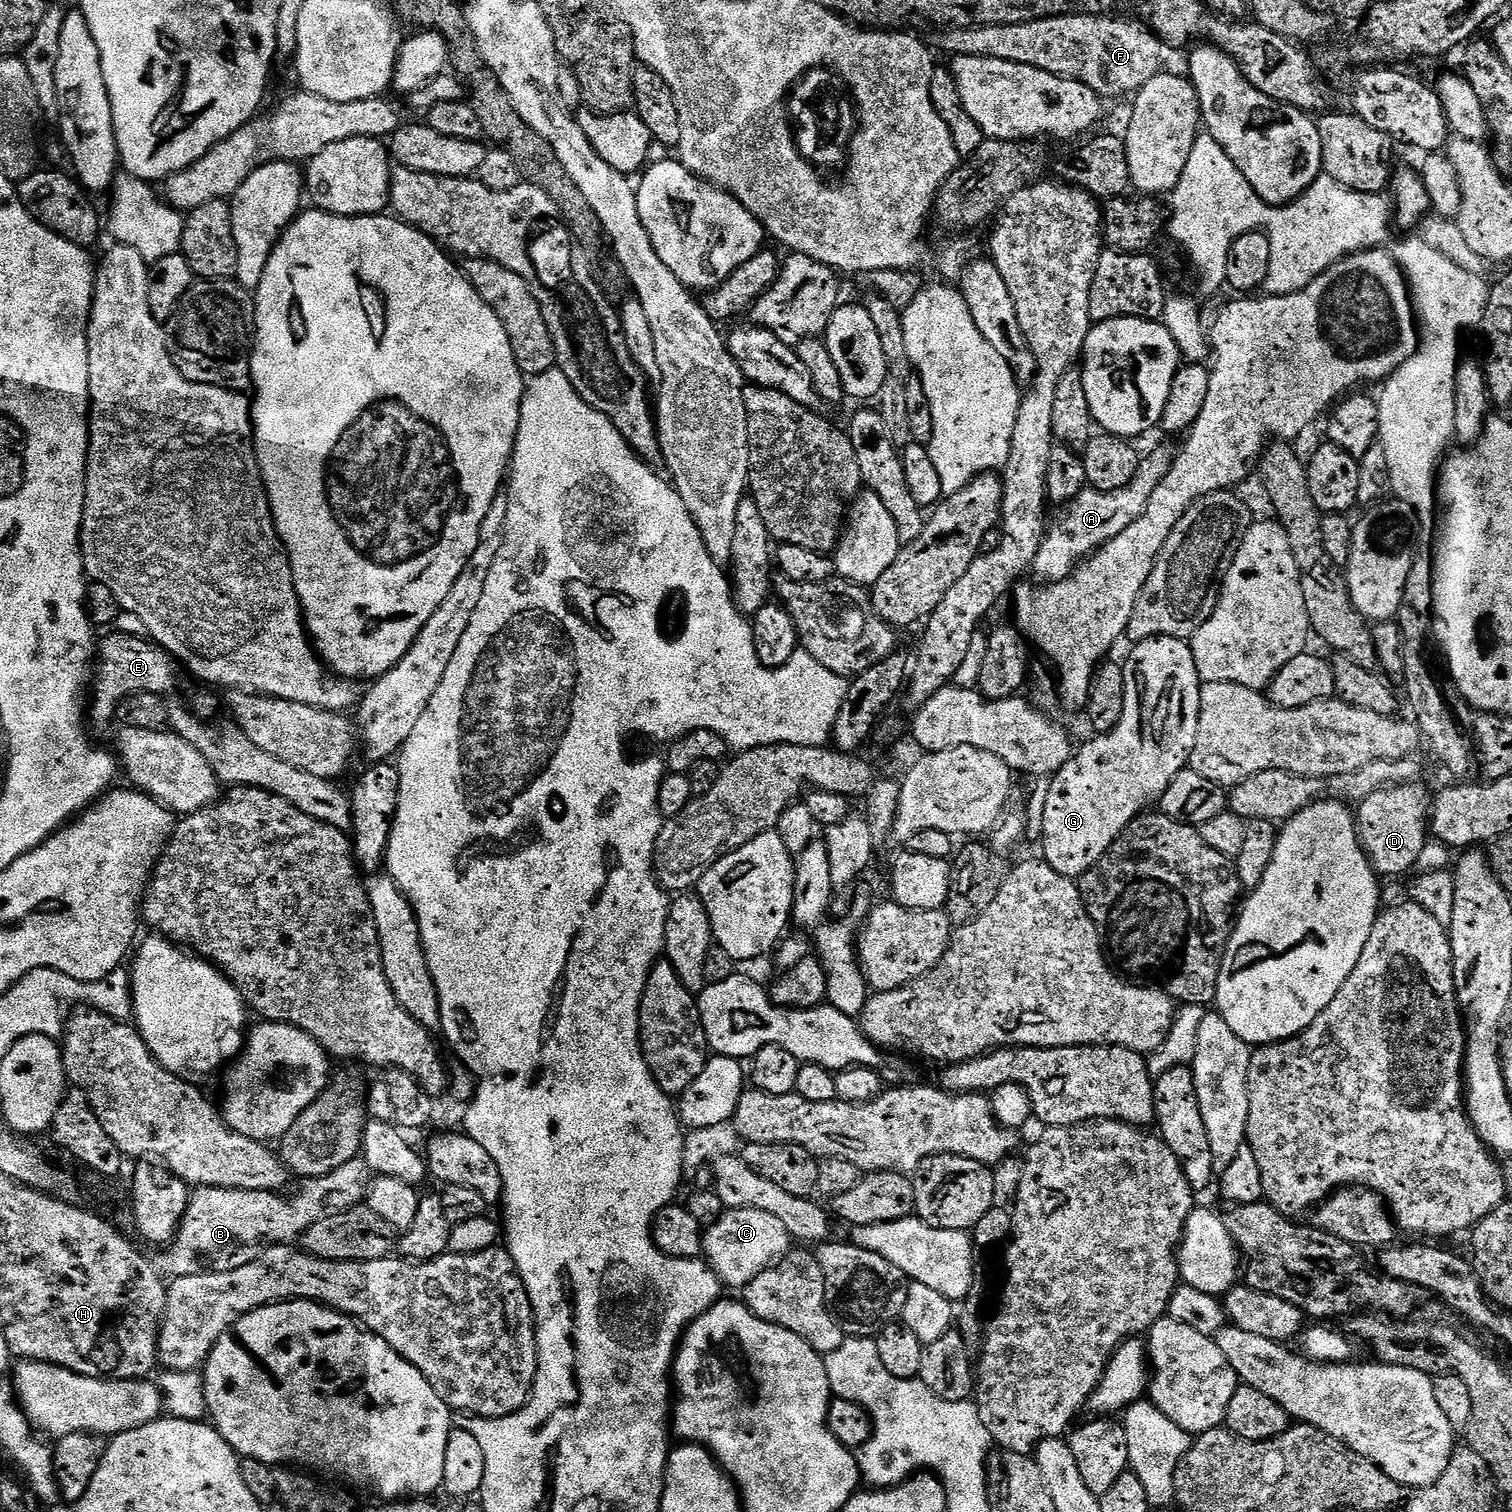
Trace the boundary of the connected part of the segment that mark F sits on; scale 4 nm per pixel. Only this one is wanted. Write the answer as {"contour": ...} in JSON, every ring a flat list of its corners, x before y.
{"contour":[[1069,14,1067,16,1051,16,1050,18,1042,18,1041,20,1027,20,1021,24,991,24,985,28,949,28,947,30,940,30,935,33,936,44,935,47,941,48,944,52,952,52,953,57,958,56,977,56,978,58,998,58,1002,62,1018,62,1026,66,1034,66,1038,70,1046,70,1055,76,1061,76,1067,80,1074,82,1082,82,1082,86,1090,86,1090,90,1094,90,1097,96,1107,98,1107,96,1124,96,1135,94,1148,80,1161,71,1160,66,1160,48,1162,49,1162,42,1157,39,1151,32,1151,29,1139,19,1127,20,1129,17,1124,14,1117,14,1115,16,1086,16,1083,14]]}

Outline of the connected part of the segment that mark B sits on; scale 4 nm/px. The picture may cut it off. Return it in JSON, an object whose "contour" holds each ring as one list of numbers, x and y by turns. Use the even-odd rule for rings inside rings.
{"contour":[[357,1158,325,1176,305,1179,300,1185,300,1192,293,1196,229,1188,195,1189,175,1240,161,1251,164,1253,160,1264,158,1260,159,1271,175,1278,238,1270,238,1266,254,1262,266,1249,295,1241,316,1222,359,1205,370,1187,370,1171,364,1159]]}

